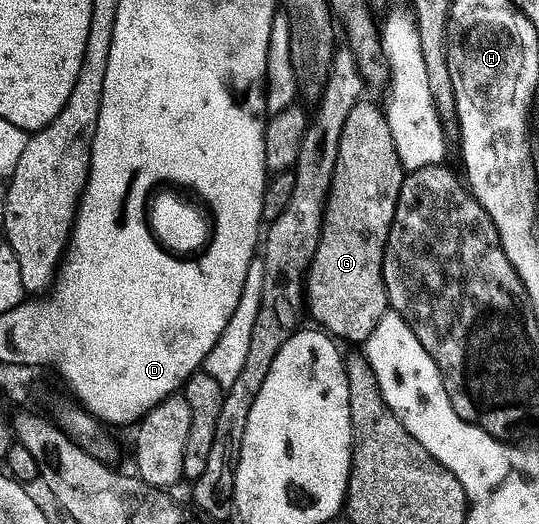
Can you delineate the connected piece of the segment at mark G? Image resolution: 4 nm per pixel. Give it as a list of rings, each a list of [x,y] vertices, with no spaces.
[[[369,101],[358,103],[356,109],[348,113],[348,121],[344,121],[330,196],[326,199],[326,214],[322,216],[318,252],[304,280],[309,318],[311,315],[318,322],[315,324],[325,328],[335,340],[347,339],[350,343],[365,345],[390,310],[390,298],[384,285],[384,257],[407,174],[400,161],[386,111]]]

